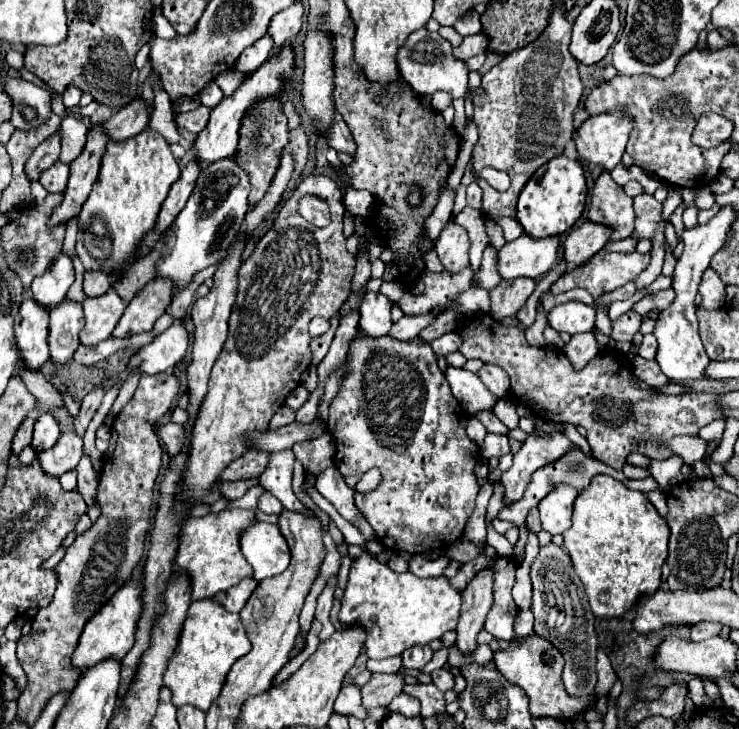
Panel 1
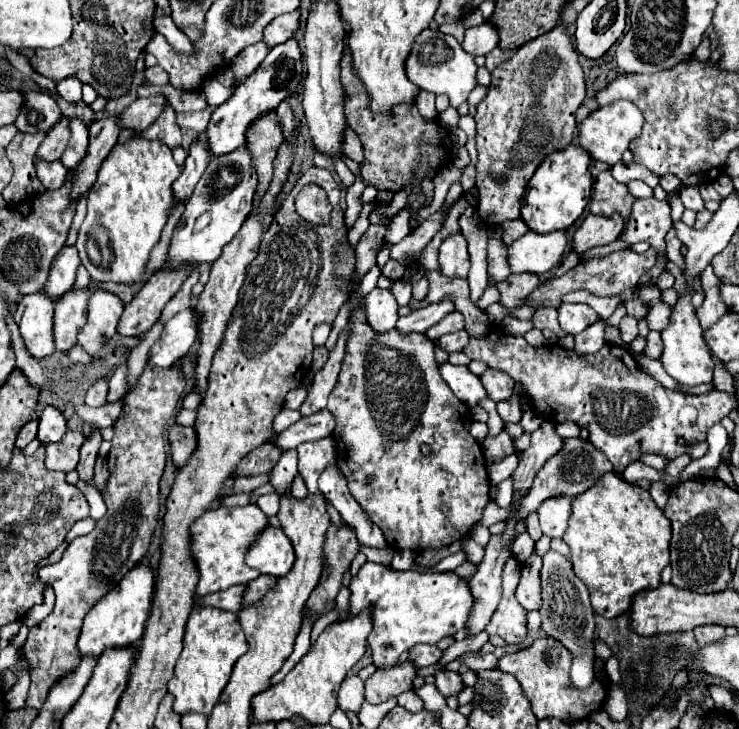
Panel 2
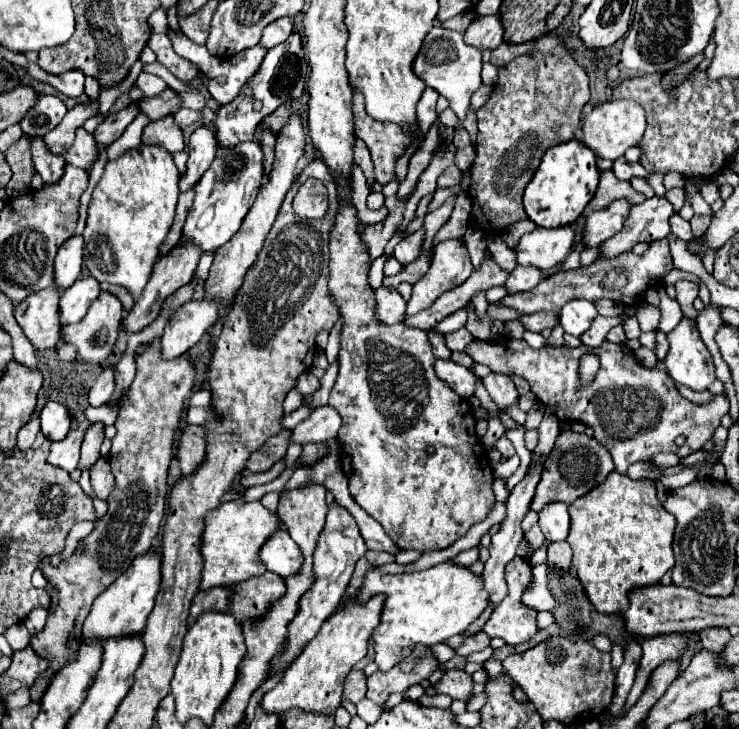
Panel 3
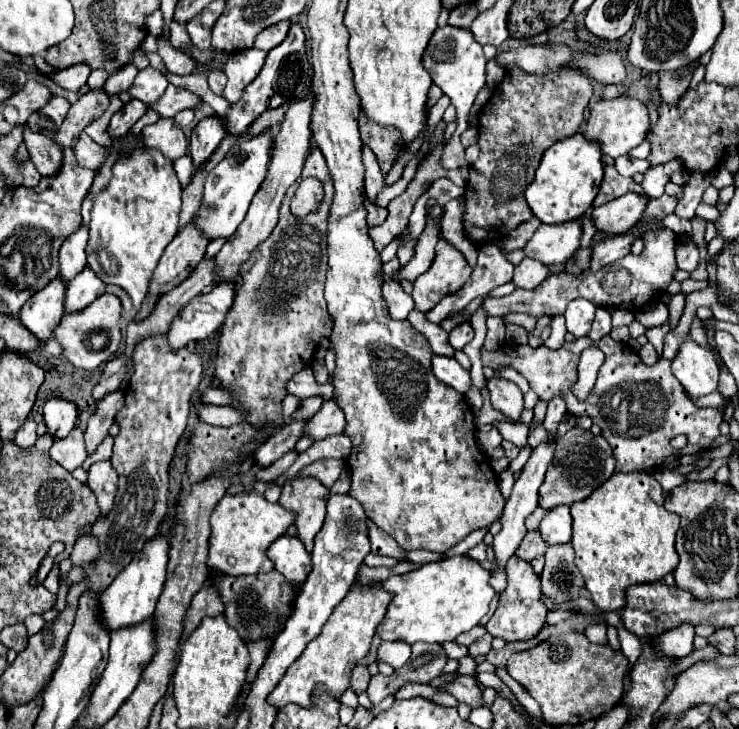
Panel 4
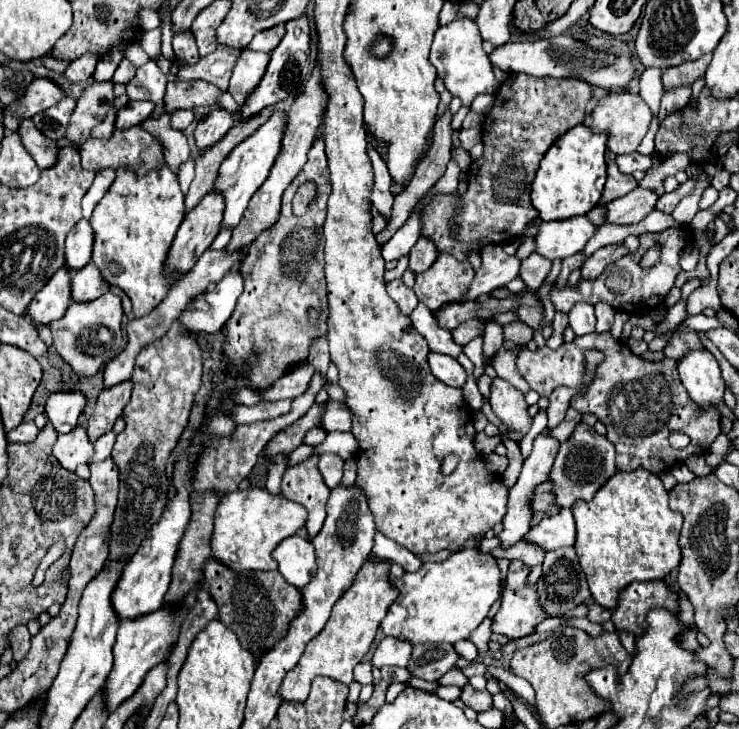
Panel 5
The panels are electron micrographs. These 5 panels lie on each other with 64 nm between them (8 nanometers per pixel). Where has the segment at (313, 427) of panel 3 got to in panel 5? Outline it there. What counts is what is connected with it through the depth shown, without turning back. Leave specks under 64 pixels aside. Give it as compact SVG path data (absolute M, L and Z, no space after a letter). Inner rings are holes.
M328 400L328 406L324 410L324 414L320 416L320 424L318 424L324 432L348 432L352 426L352 414L348 412L348 408L342 402L336 400Z

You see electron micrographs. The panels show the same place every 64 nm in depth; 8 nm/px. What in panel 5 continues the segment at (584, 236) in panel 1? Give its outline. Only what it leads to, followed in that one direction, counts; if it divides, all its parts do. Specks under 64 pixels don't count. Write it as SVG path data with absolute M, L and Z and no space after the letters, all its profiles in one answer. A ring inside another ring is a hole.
M636 188L628 192L624 198L616 198L614 202L606 204L606 222L616 224L616 226L628 226L640 222L646 214L654 210L658 196L650 190Z

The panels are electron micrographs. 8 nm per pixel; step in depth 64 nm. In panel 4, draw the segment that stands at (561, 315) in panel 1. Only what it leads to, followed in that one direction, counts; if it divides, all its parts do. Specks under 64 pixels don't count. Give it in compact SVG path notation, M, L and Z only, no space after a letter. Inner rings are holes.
M578 298L578 300L572 300L564 312L564 318L566 318L566 328L570 334L574 334L576 338L582 338L586 336L586 332L590 330L592 326L592 320L594 320L594 312L596 312L596 306L584 298Z

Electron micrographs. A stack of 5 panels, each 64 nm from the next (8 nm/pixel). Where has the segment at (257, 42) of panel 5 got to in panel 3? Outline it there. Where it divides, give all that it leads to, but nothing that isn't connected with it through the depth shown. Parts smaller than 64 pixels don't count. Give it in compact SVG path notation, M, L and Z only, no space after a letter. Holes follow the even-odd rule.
M284 16L284 18L268 24L268 28L264 28L264 34L262 34L260 44L270 50L270 48L274 48L276 44L286 42L292 32L294 32L294 20L292 20L290 16Z

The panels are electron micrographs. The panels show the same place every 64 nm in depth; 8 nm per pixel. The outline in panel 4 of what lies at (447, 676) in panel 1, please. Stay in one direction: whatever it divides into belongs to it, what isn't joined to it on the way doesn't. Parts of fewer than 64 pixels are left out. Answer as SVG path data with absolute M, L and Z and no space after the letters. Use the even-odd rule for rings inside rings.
M458 674L454 680L444 682L440 686L442 690L446 690L448 694L452 694L458 702L466 702L470 708L478 708L480 706L480 688L474 676L466 676L466 674Z

